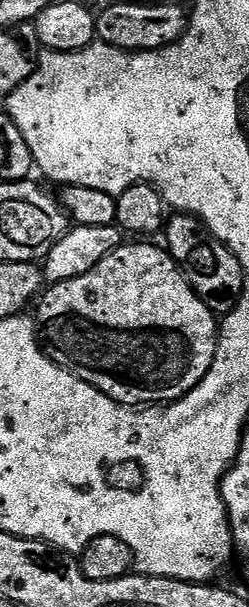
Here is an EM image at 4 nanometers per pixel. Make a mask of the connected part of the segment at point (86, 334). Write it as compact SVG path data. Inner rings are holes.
M124 243L118 249L112 250L107 257L101 259L95 267L86 271L85 274L77 275L76 278L71 278L68 281L52 284L42 294L38 305L39 310L33 313L33 320L43 354L49 360L55 361L58 365L69 370L73 375L77 375L85 383L89 383L93 387L97 387L105 395L109 395L109 399L113 399L119 405L151 407L156 403L178 401L190 389L202 383L215 358L215 343L219 340L216 314L195 294L182 269L179 268L179 265L173 260L166 248L160 246L158 249L155 245L130 245L130 243Z

